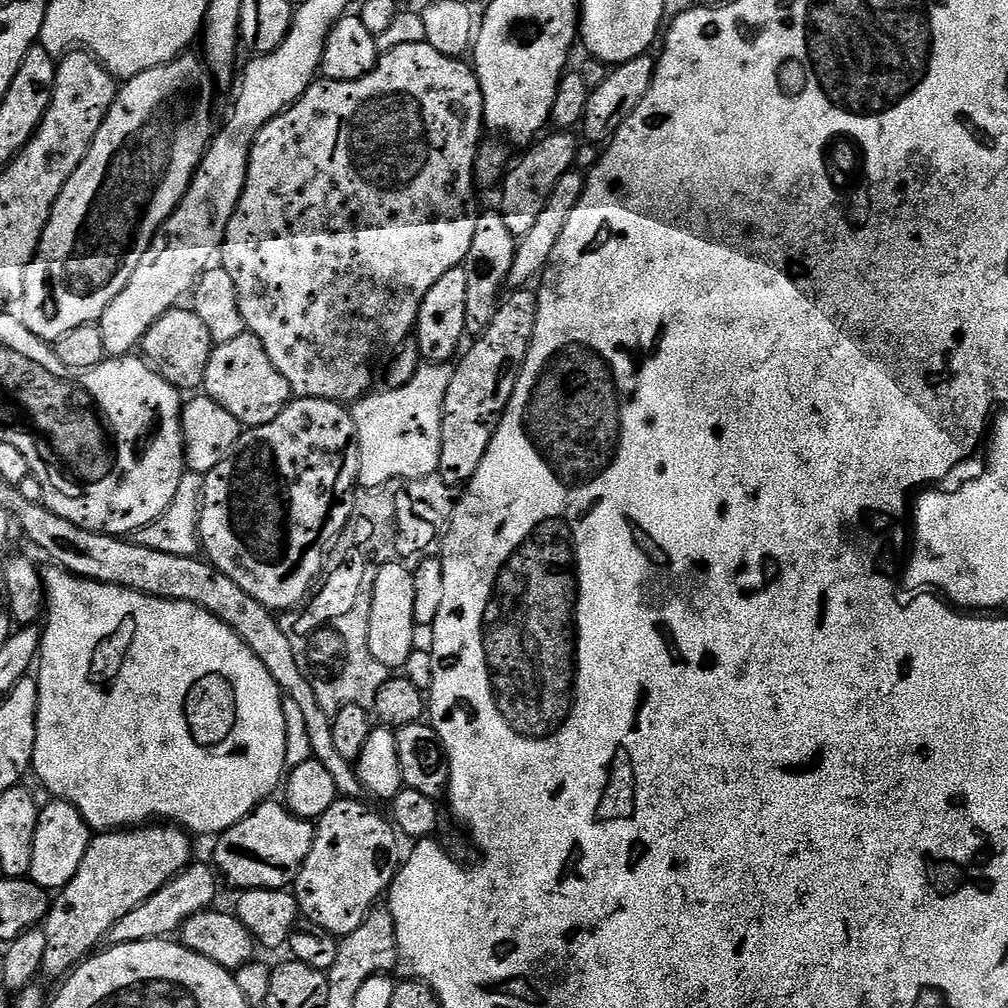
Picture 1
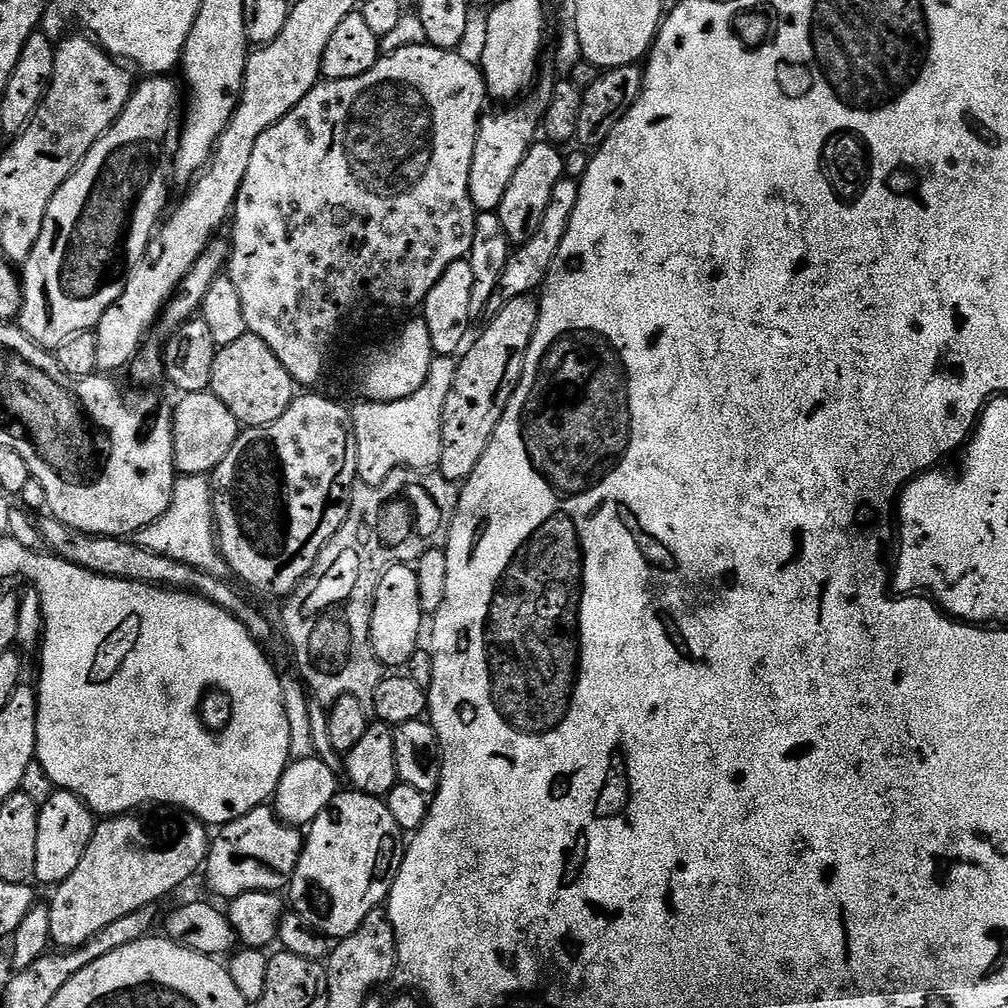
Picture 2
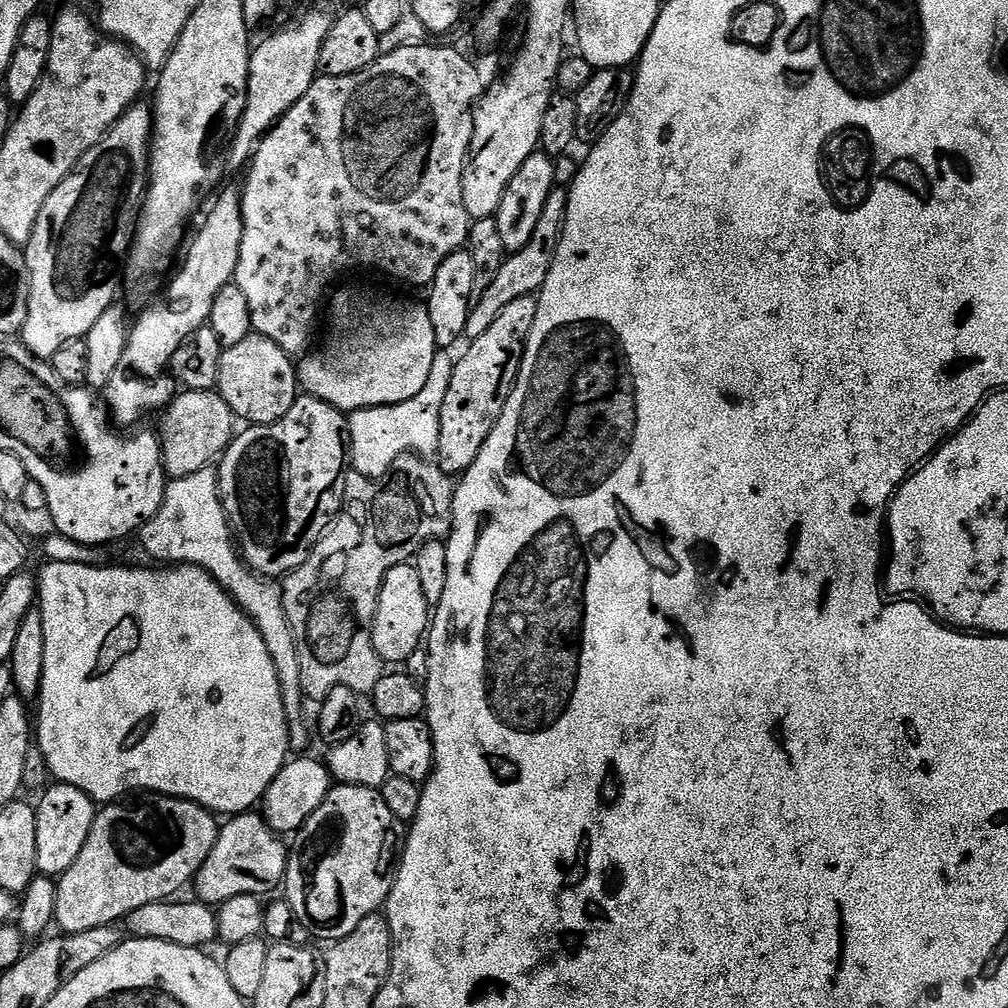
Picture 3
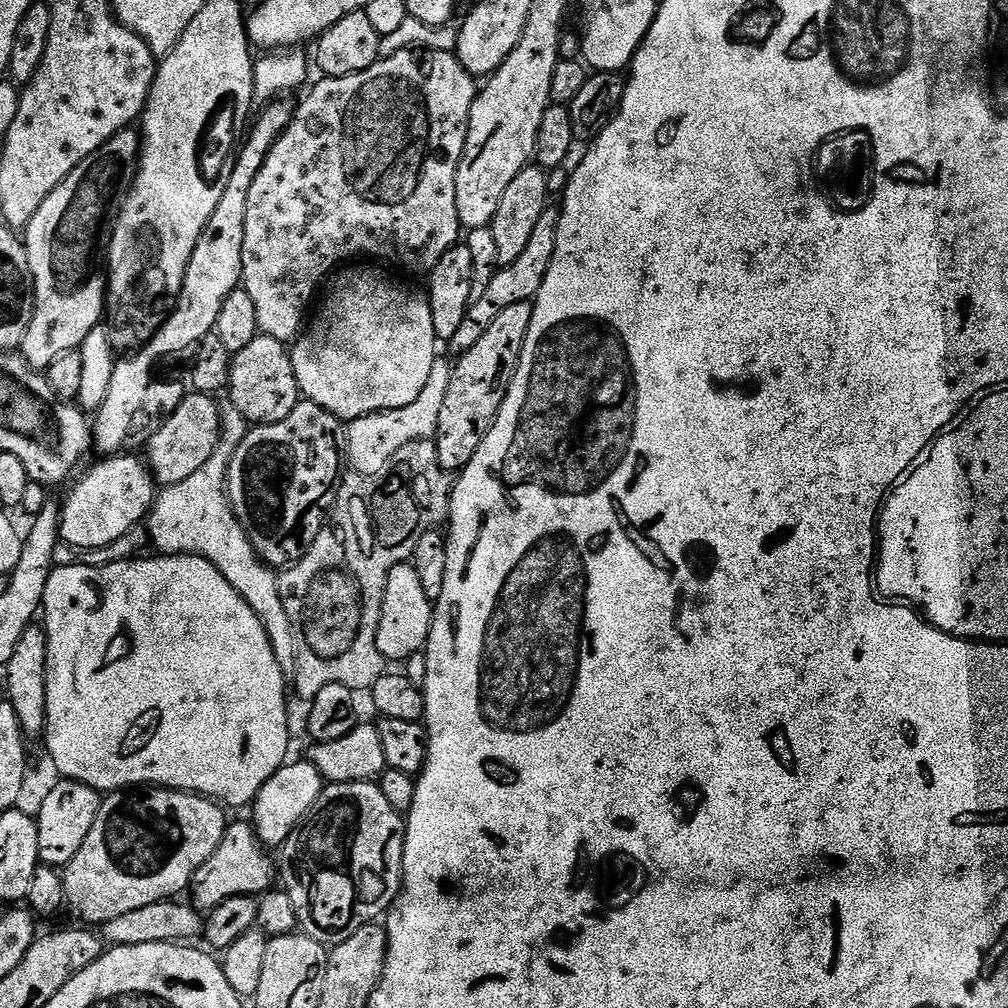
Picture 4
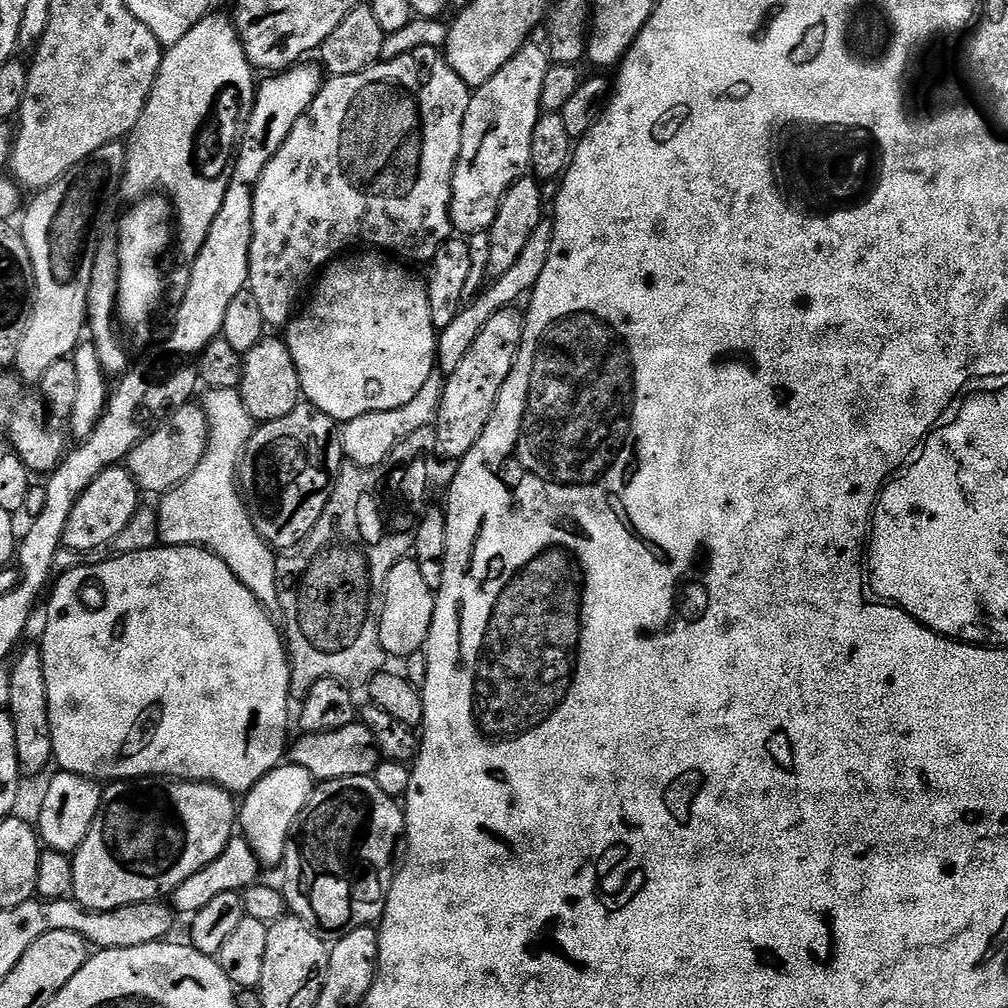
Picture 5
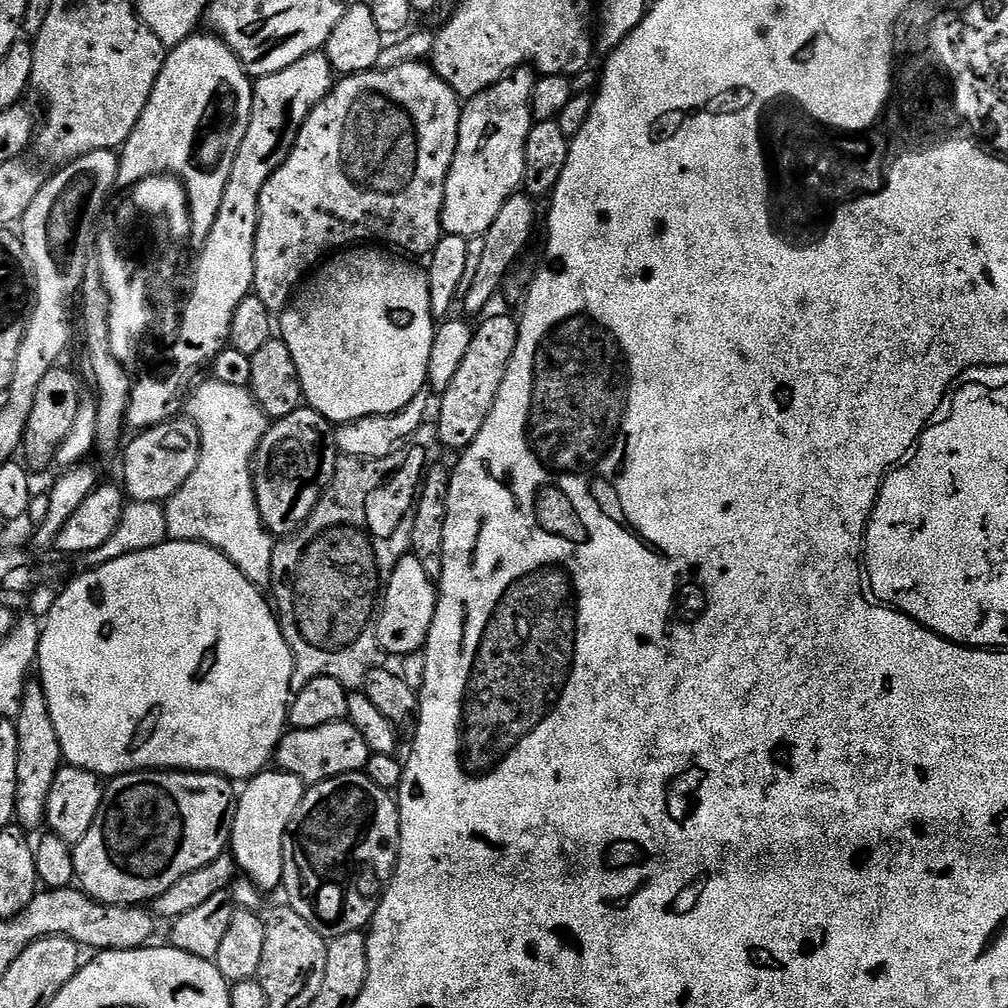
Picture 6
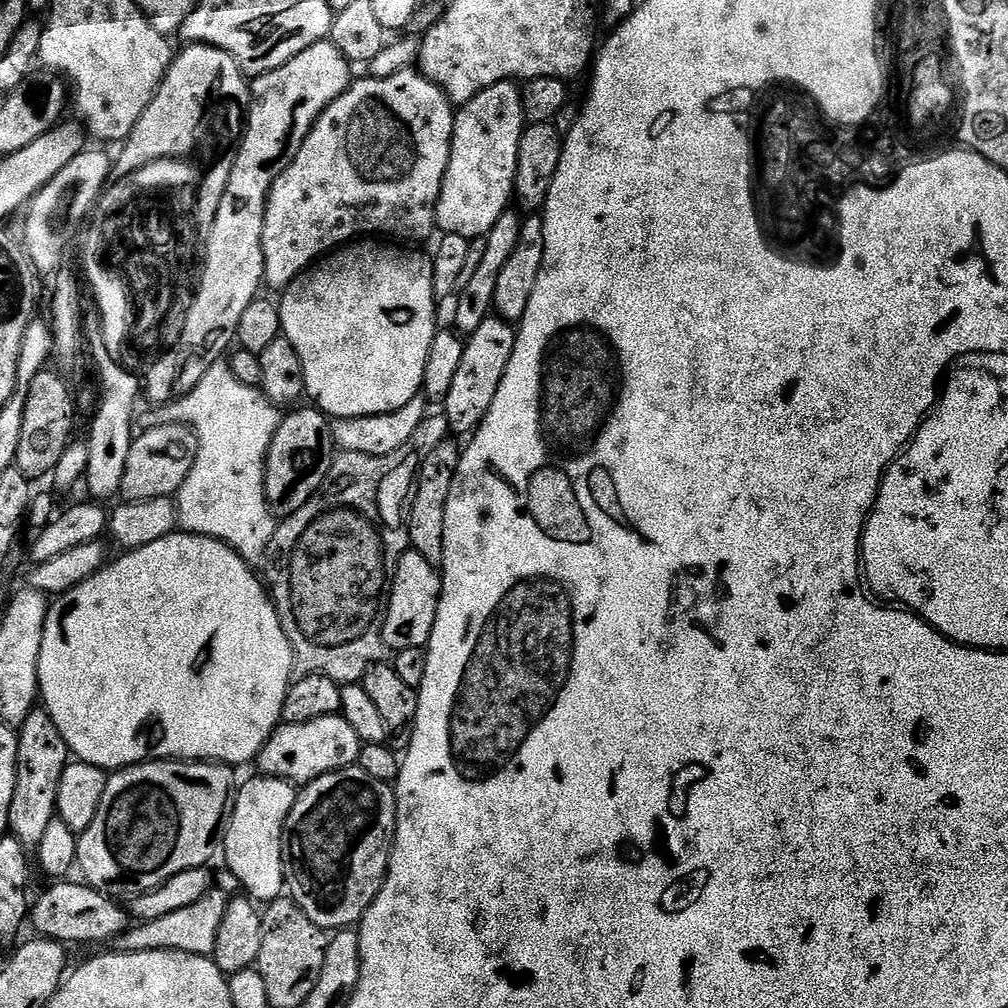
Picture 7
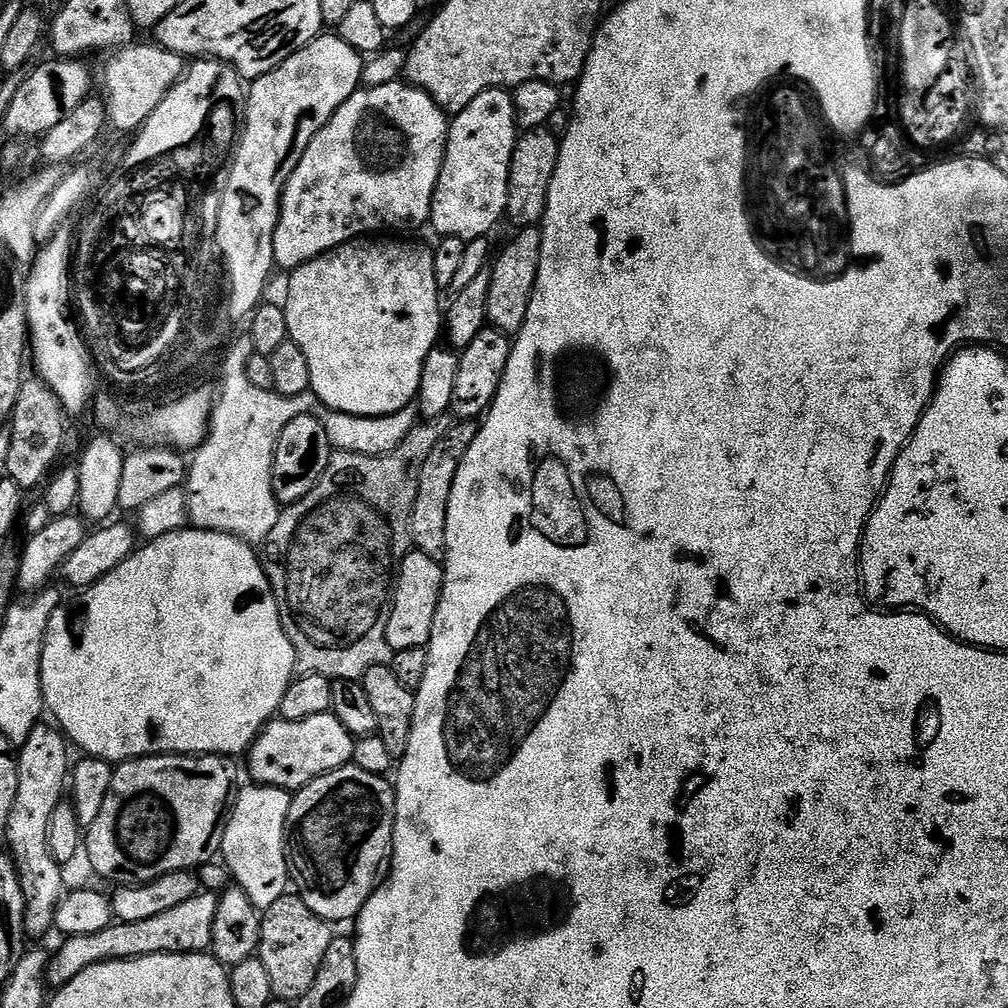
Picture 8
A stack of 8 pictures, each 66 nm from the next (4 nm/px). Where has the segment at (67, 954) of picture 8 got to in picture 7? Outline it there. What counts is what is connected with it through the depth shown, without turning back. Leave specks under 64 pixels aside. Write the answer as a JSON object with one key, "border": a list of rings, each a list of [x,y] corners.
{"border":[[[210,891],[194,906],[186,906],[175,914],[166,914],[162,918],[154,918],[133,923],[122,935],[116,937],[114,948],[117,952],[185,952],[195,956],[211,957],[216,951],[218,942],[218,926],[222,924],[222,914],[226,912],[230,897],[218,891]]]}

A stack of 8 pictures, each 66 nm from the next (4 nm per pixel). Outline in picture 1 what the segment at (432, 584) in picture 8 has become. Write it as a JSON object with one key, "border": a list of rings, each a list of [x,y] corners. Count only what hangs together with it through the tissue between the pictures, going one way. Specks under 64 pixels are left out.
{"border":[[[384,564],[376,572],[376,577],[371,577],[371,584],[374,586],[372,595],[372,605],[370,606],[370,654],[382,666],[389,670],[403,669],[406,658],[410,658],[412,649],[417,647],[416,632],[418,625],[414,618],[414,578],[412,577],[413,569],[407,568],[404,564]]]}

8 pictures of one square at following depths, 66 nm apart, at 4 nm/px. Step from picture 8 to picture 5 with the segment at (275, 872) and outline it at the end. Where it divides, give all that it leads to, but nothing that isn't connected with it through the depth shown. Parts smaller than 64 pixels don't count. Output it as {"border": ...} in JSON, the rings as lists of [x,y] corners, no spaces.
{"border":[[[291,762],[281,763],[280,767],[270,770],[243,797],[238,808],[238,828],[244,840],[254,850],[257,859],[265,869],[283,865],[284,851],[290,830],[302,814],[314,787],[312,775],[302,766]]]}

